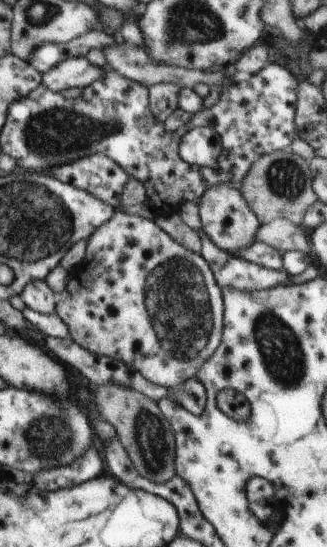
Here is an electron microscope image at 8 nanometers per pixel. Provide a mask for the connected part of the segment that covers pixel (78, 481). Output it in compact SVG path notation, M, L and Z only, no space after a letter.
M96 446L90 447L86 454L68 467L58 466L35 474L35 484L42 491L74 489L83 483L104 475L104 459Z

